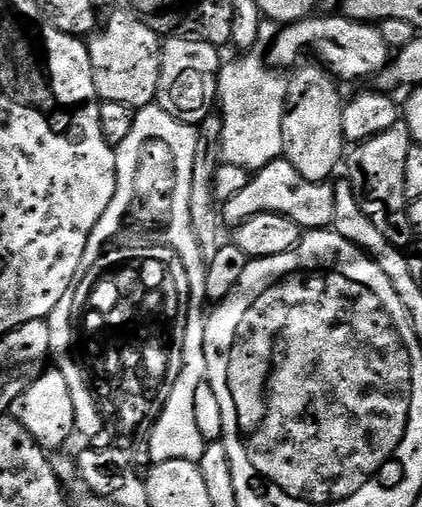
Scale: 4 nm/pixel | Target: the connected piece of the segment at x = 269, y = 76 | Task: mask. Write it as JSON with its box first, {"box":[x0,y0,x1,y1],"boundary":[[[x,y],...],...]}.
{"box":[218,19,288,172],"boundary":[[[264,19],[258,29],[254,46],[243,52],[241,59],[233,63],[225,62],[220,68],[220,94],[218,96],[218,116],[223,122],[221,153],[223,160],[234,165],[242,165],[249,172],[260,171],[272,160],[284,154],[282,145],[282,121],[288,110],[288,79],[269,59],[269,51],[281,24],[272,19]]]}

